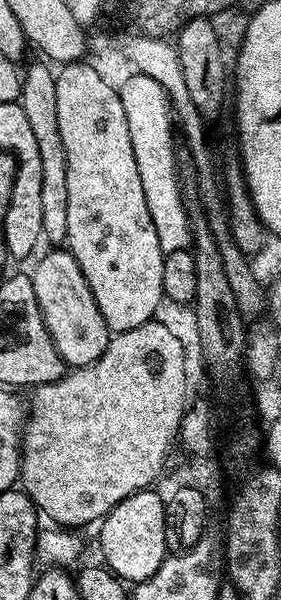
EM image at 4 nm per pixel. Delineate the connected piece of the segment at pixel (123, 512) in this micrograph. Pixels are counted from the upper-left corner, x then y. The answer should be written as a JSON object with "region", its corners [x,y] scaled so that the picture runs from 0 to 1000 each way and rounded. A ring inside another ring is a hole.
{"region":[[[552,817],[480,820],[416,837],[416,843],[402,843],[402,850],[367,862],[349,880],[363,938],[441,970],[523,967],[601,925],[587,903],[587,833]]]}

